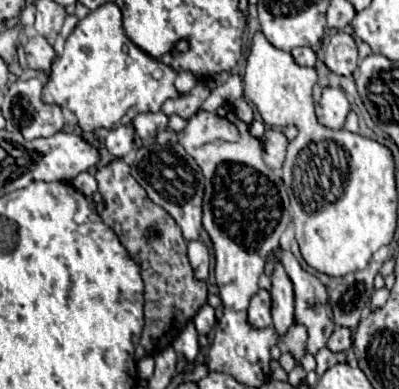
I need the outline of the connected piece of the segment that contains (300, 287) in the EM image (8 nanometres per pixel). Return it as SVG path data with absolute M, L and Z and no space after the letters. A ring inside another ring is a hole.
M282 249L277 252L271 252L268 254L267 262L271 261L274 257L277 257L280 262L282 262L282 266L284 266L284 270L286 270L286 274L288 274L292 286L294 286L294 300L296 300L294 322L302 322L302 326L306 326L306 330L308 330L306 350L308 350L310 354L316 354L316 352L326 344L326 340L330 338L330 334L332 334L332 330L334 330L332 310L330 310L330 298L328 298L326 286L322 286L322 282L320 282L314 274L306 272L306 270L300 266L300 262L296 260L296 256L294 256L292 252L282 252Z

